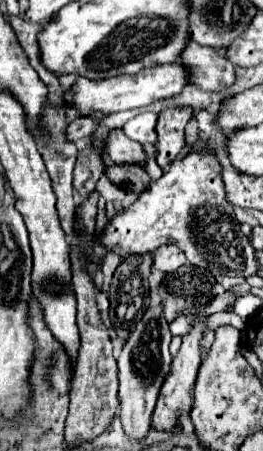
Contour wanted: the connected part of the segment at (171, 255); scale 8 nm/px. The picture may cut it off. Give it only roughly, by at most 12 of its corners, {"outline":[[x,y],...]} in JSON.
{"outline":[[174,244],[154,252],[156,270],[174,272],[186,256]]}

